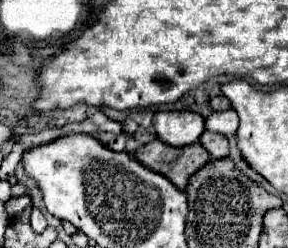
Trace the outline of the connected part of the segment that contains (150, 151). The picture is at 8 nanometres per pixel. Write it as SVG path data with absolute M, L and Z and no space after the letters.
M154 139L140 147L134 157L146 167L166 175L180 191L186 189L190 177L198 169L212 161L208 151L200 143L194 143L190 147L170 147L160 139Z

